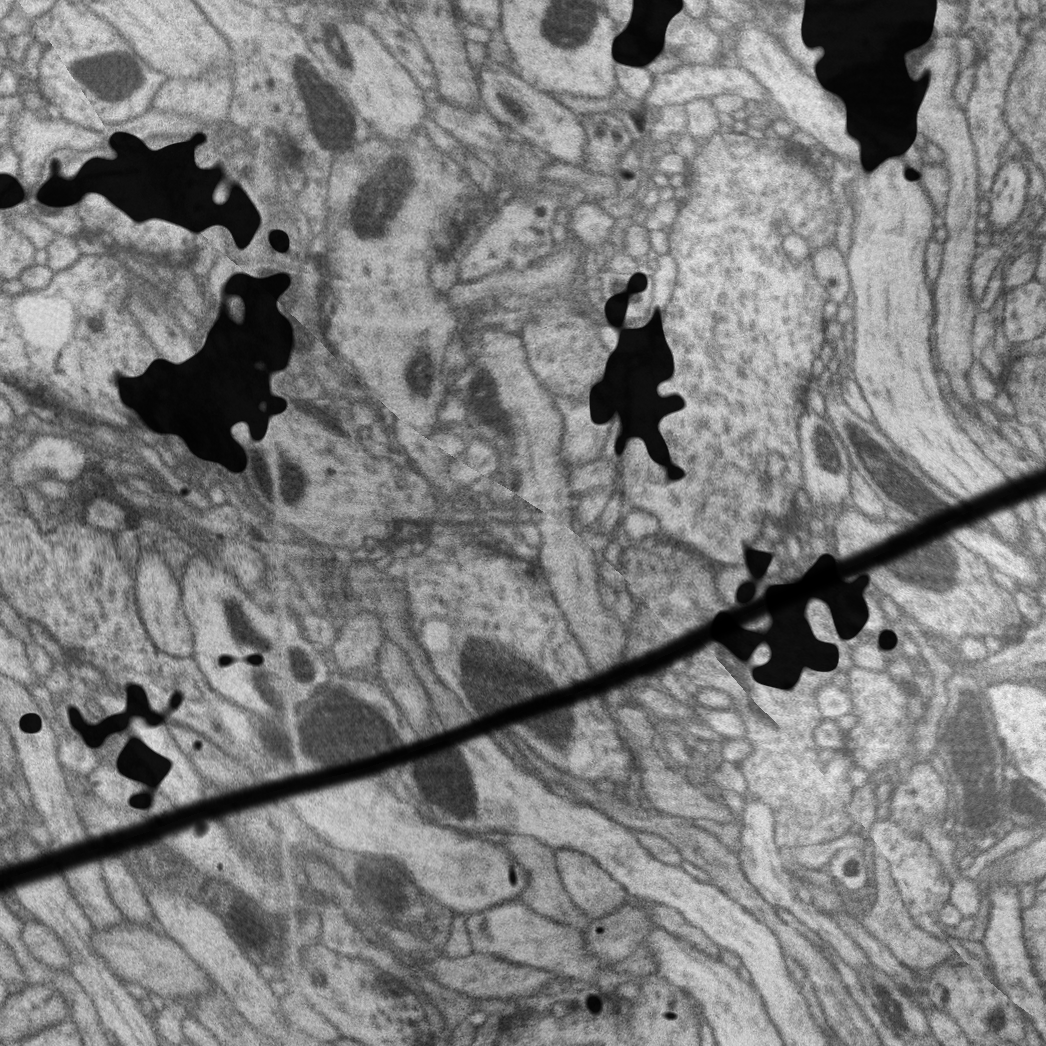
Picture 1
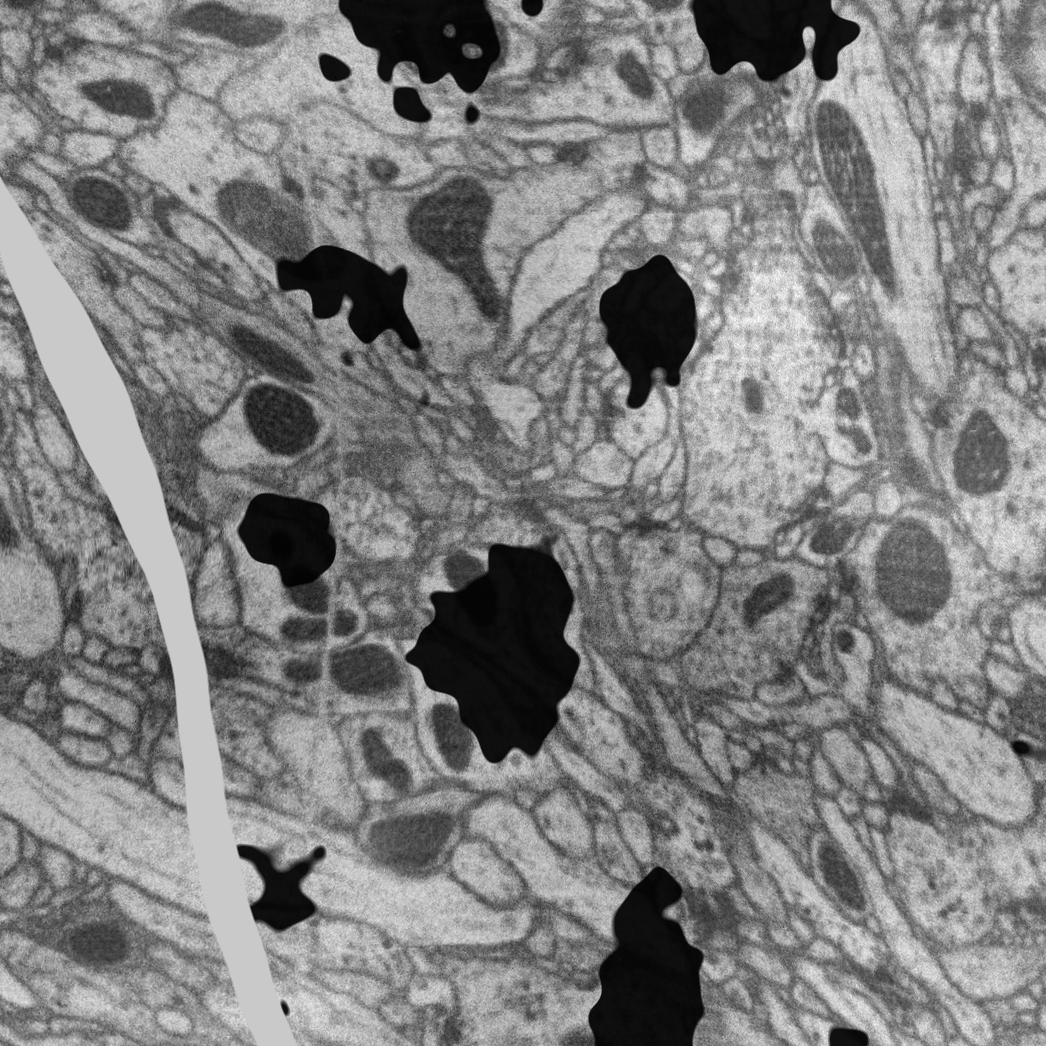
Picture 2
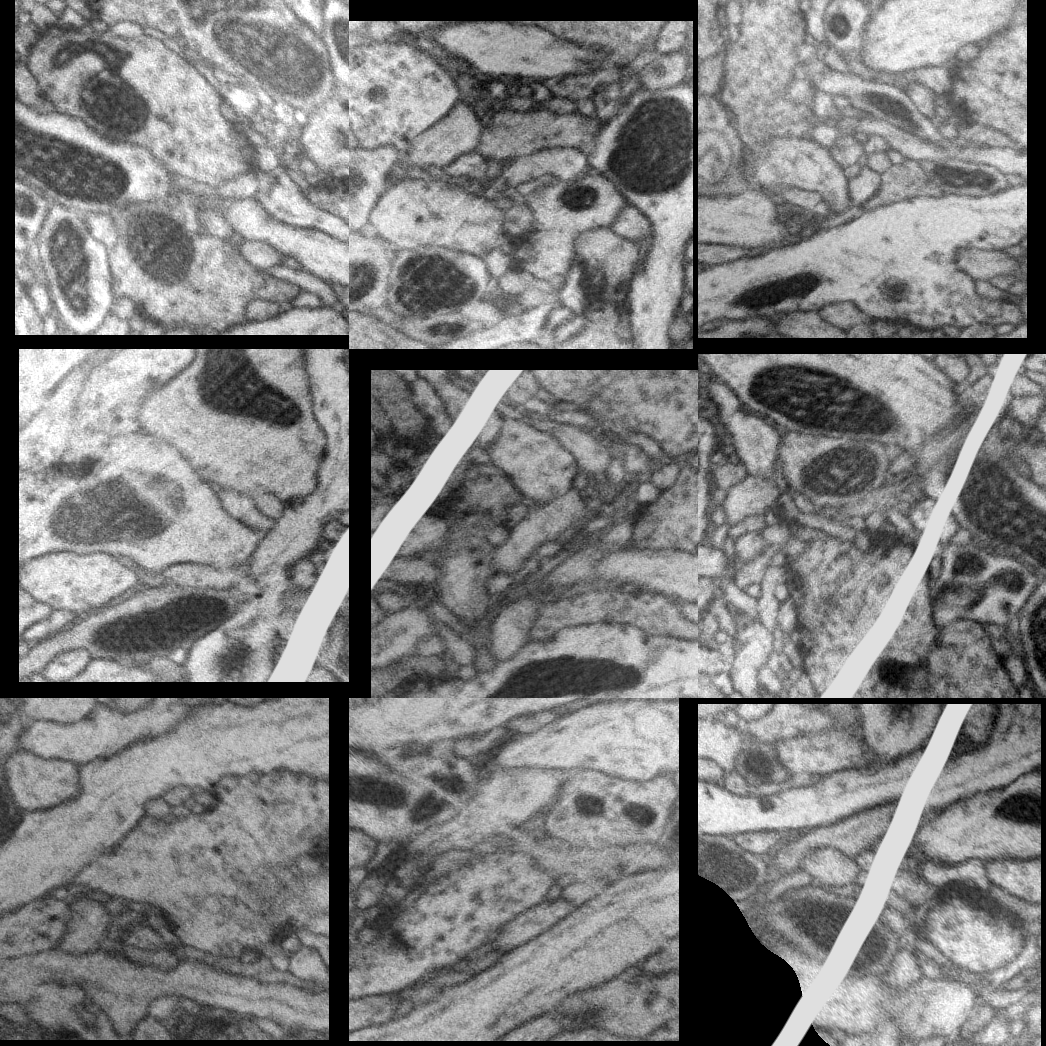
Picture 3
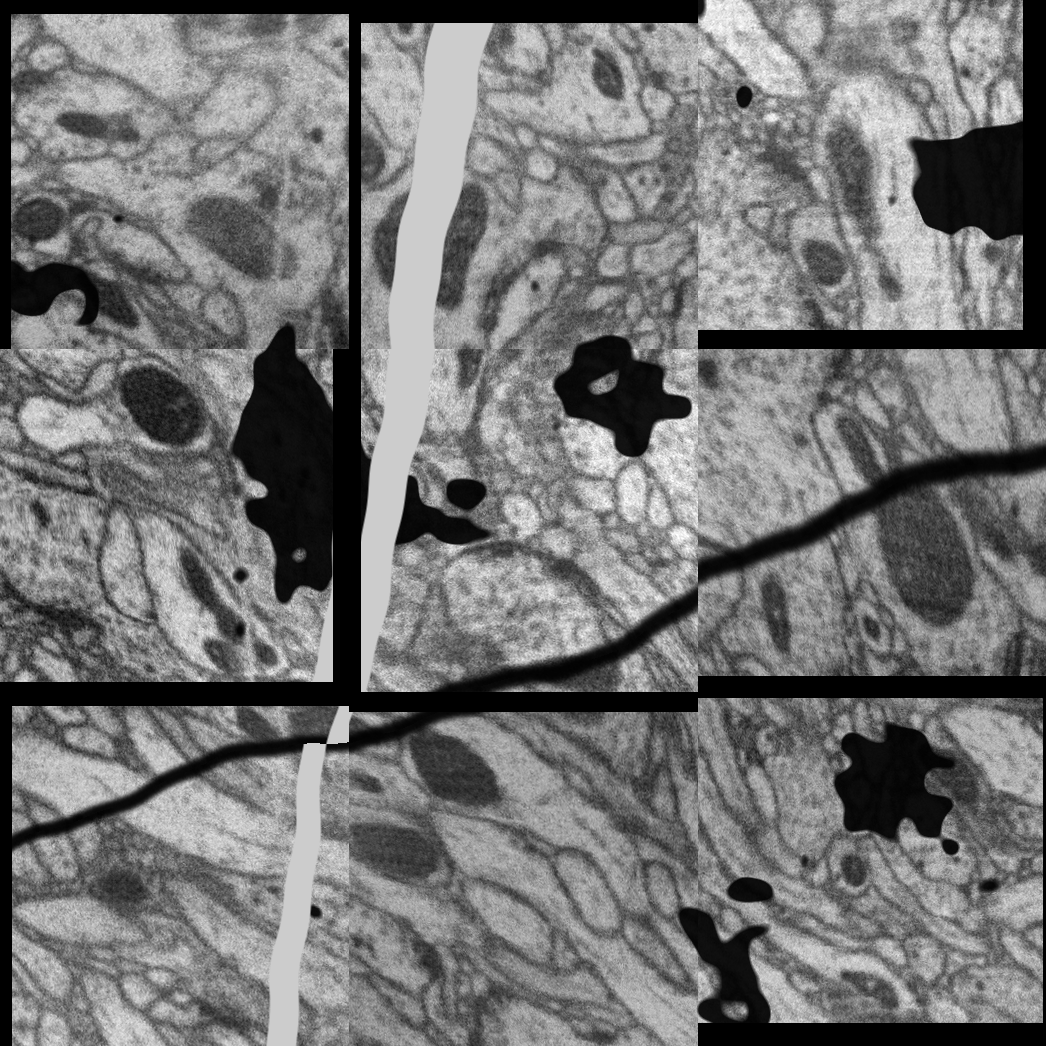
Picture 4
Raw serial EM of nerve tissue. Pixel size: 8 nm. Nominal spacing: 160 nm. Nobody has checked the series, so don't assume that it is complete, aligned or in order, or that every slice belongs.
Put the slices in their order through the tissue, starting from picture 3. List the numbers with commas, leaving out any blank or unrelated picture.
3, 2, 4, 1

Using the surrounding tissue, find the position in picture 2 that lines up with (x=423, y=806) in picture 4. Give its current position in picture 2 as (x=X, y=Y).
(x=434, y=786)

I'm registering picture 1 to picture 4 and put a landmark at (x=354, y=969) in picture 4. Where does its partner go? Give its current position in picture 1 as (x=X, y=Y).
(x=339, y=1038)

